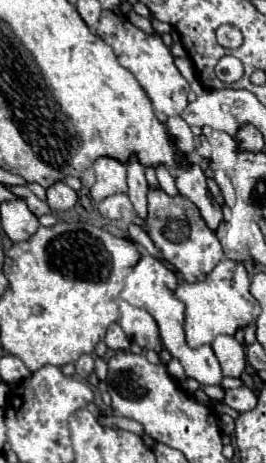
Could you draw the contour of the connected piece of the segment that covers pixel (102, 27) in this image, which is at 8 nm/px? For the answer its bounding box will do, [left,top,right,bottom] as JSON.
[96,16,190,116]

